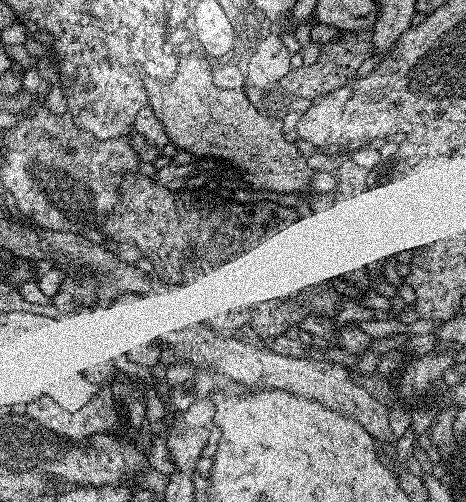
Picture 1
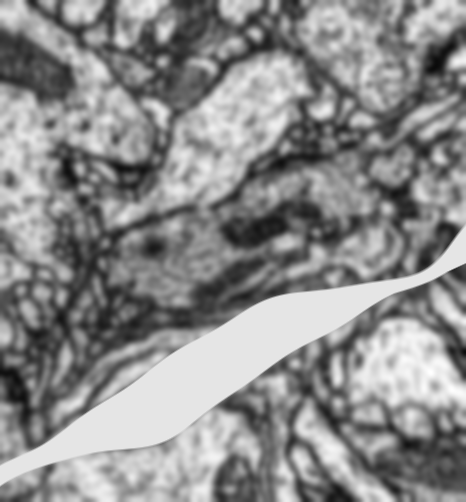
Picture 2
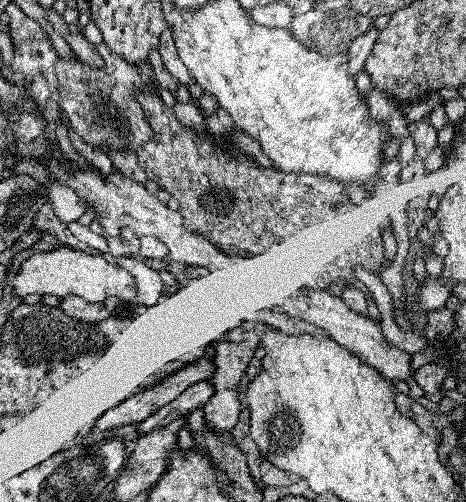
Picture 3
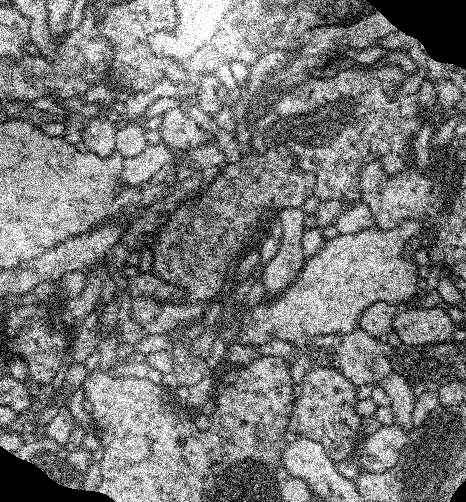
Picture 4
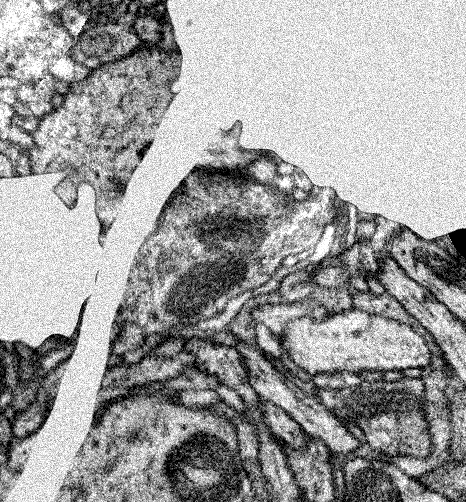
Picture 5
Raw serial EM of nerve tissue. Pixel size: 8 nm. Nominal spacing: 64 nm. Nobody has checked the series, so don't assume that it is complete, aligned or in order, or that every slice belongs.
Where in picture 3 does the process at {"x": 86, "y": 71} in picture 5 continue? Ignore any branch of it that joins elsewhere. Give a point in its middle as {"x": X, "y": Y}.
{"x": 361, "y": 46}

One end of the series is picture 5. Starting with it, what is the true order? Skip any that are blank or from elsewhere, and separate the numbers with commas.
5, 2, 3, 1, 4

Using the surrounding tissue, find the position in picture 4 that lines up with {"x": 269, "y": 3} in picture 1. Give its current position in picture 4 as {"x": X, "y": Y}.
{"x": 420, "y": 397}

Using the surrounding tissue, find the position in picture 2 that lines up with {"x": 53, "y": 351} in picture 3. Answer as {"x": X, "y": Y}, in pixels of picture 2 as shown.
{"x": 448, "y": 482}

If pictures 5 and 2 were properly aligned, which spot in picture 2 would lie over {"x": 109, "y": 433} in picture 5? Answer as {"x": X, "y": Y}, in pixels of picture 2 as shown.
{"x": 161, "y": 451}

